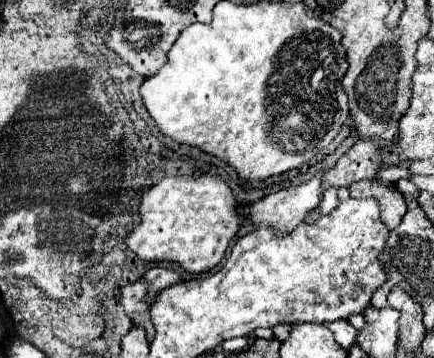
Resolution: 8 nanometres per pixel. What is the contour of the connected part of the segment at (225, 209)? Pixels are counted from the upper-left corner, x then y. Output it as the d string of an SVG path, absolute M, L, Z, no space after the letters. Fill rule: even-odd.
M166 176L142 196L138 214L140 226L126 236L128 250L146 262L174 262L190 274L210 272L242 224L230 188L218 176Z

